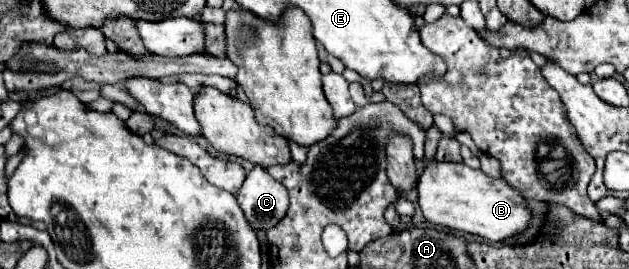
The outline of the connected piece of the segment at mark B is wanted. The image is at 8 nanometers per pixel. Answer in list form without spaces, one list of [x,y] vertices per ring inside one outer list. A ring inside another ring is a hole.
[[[429,162],[419,176],[417,194],[427,222],[475,234],[489,242],[505,242],[523,234],[533,216],[525,198],[503,178],[491,178],[461,162]]]

